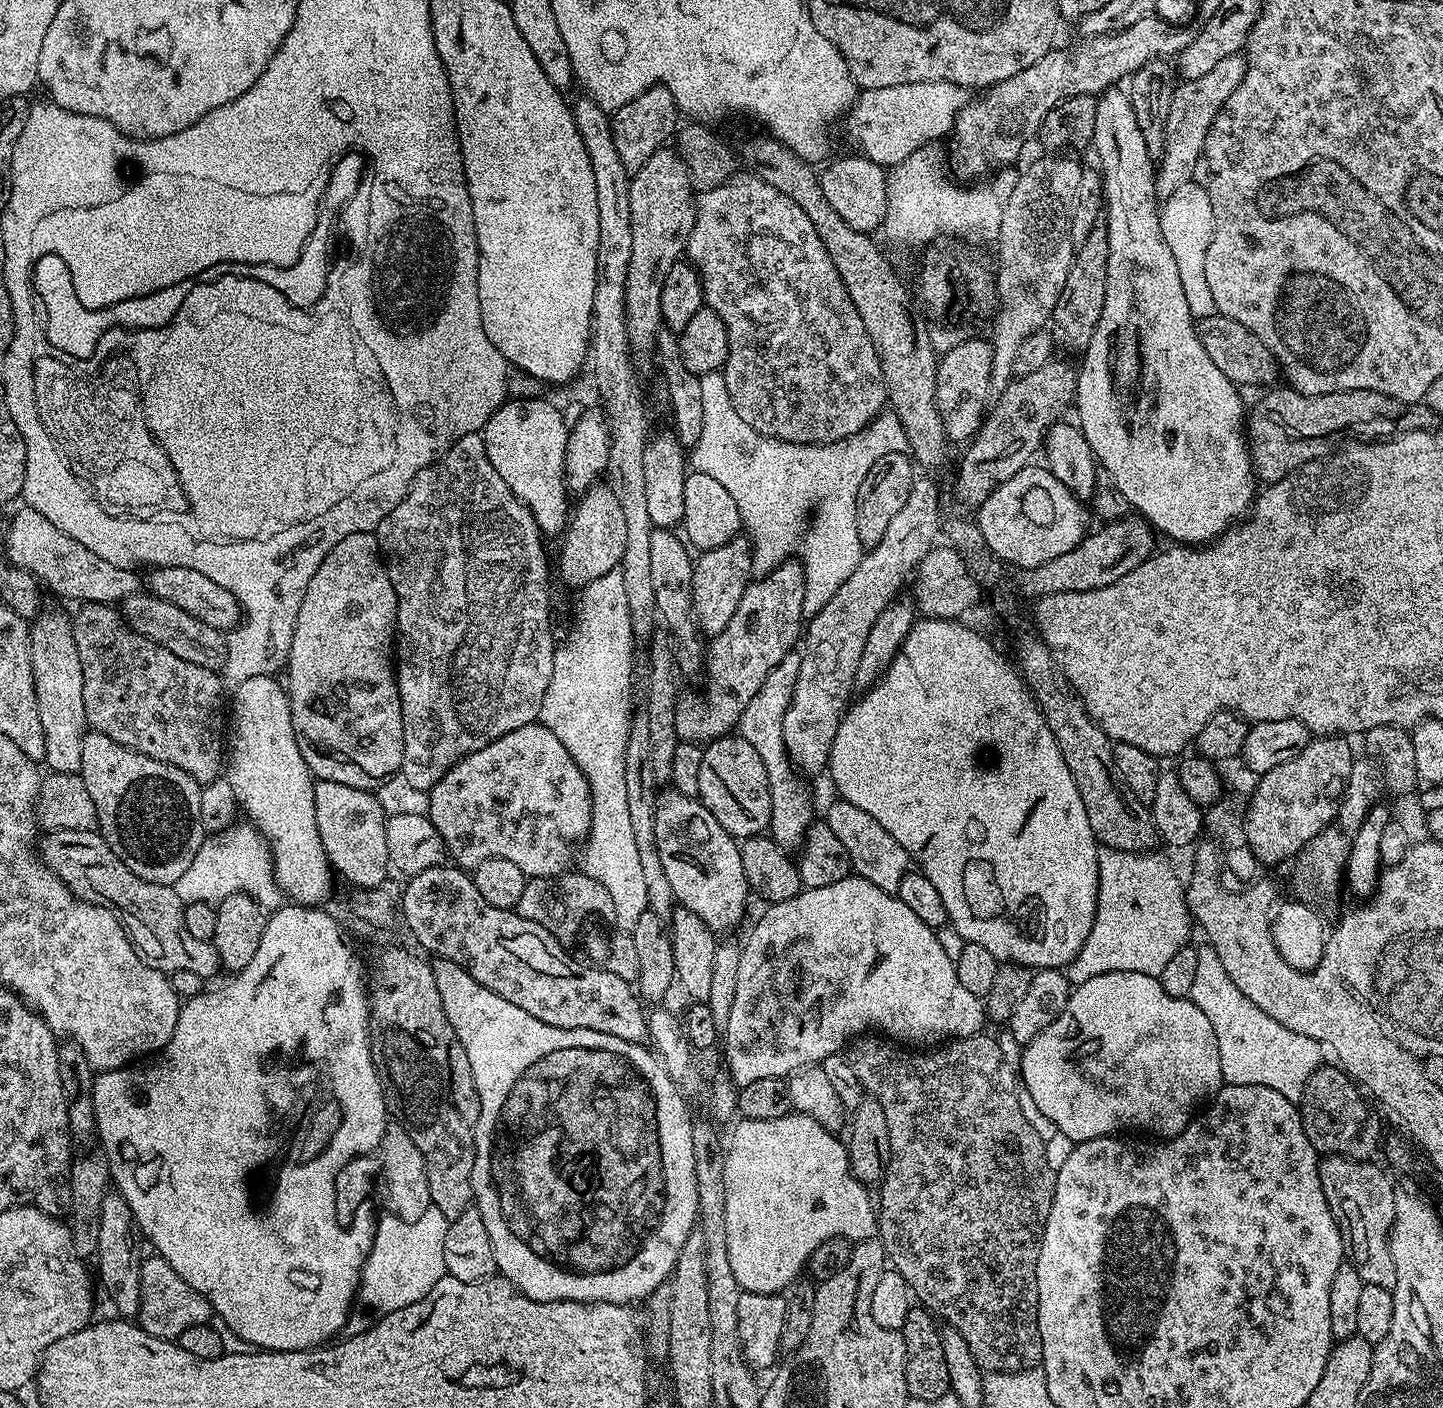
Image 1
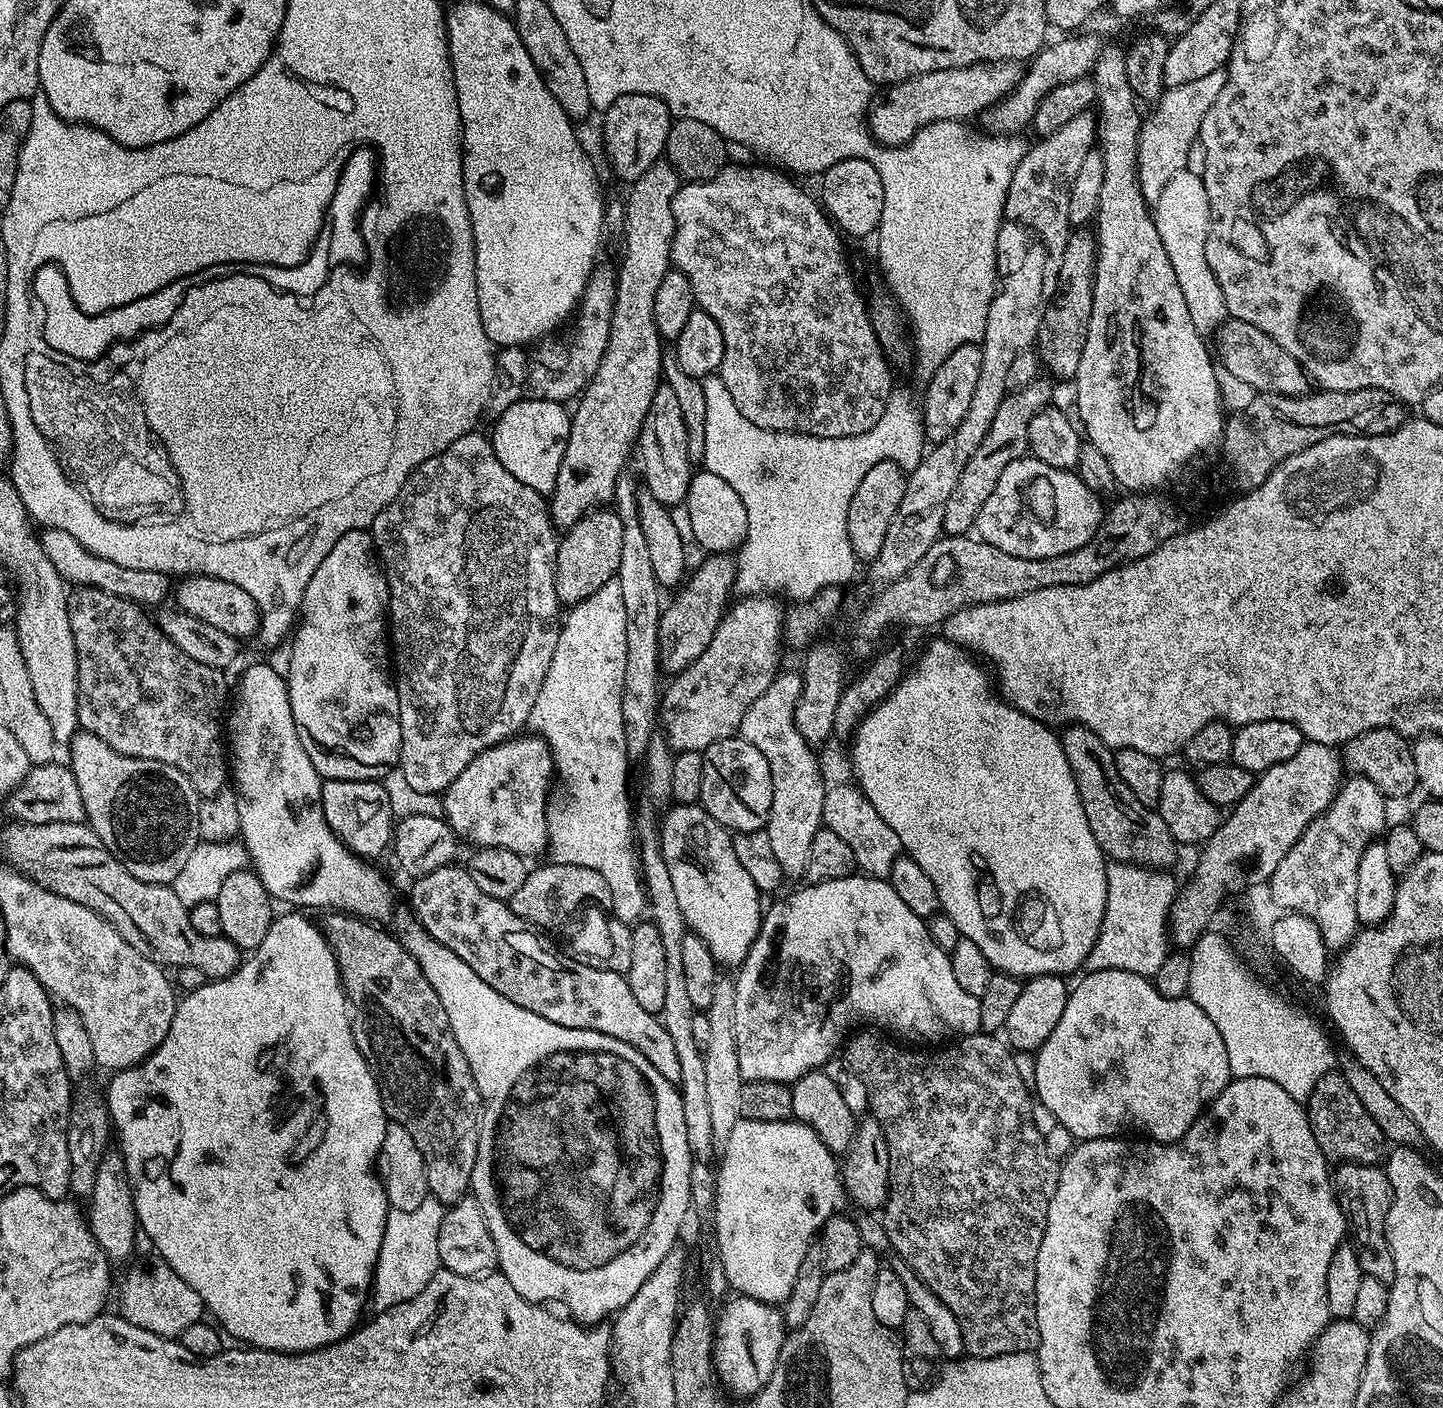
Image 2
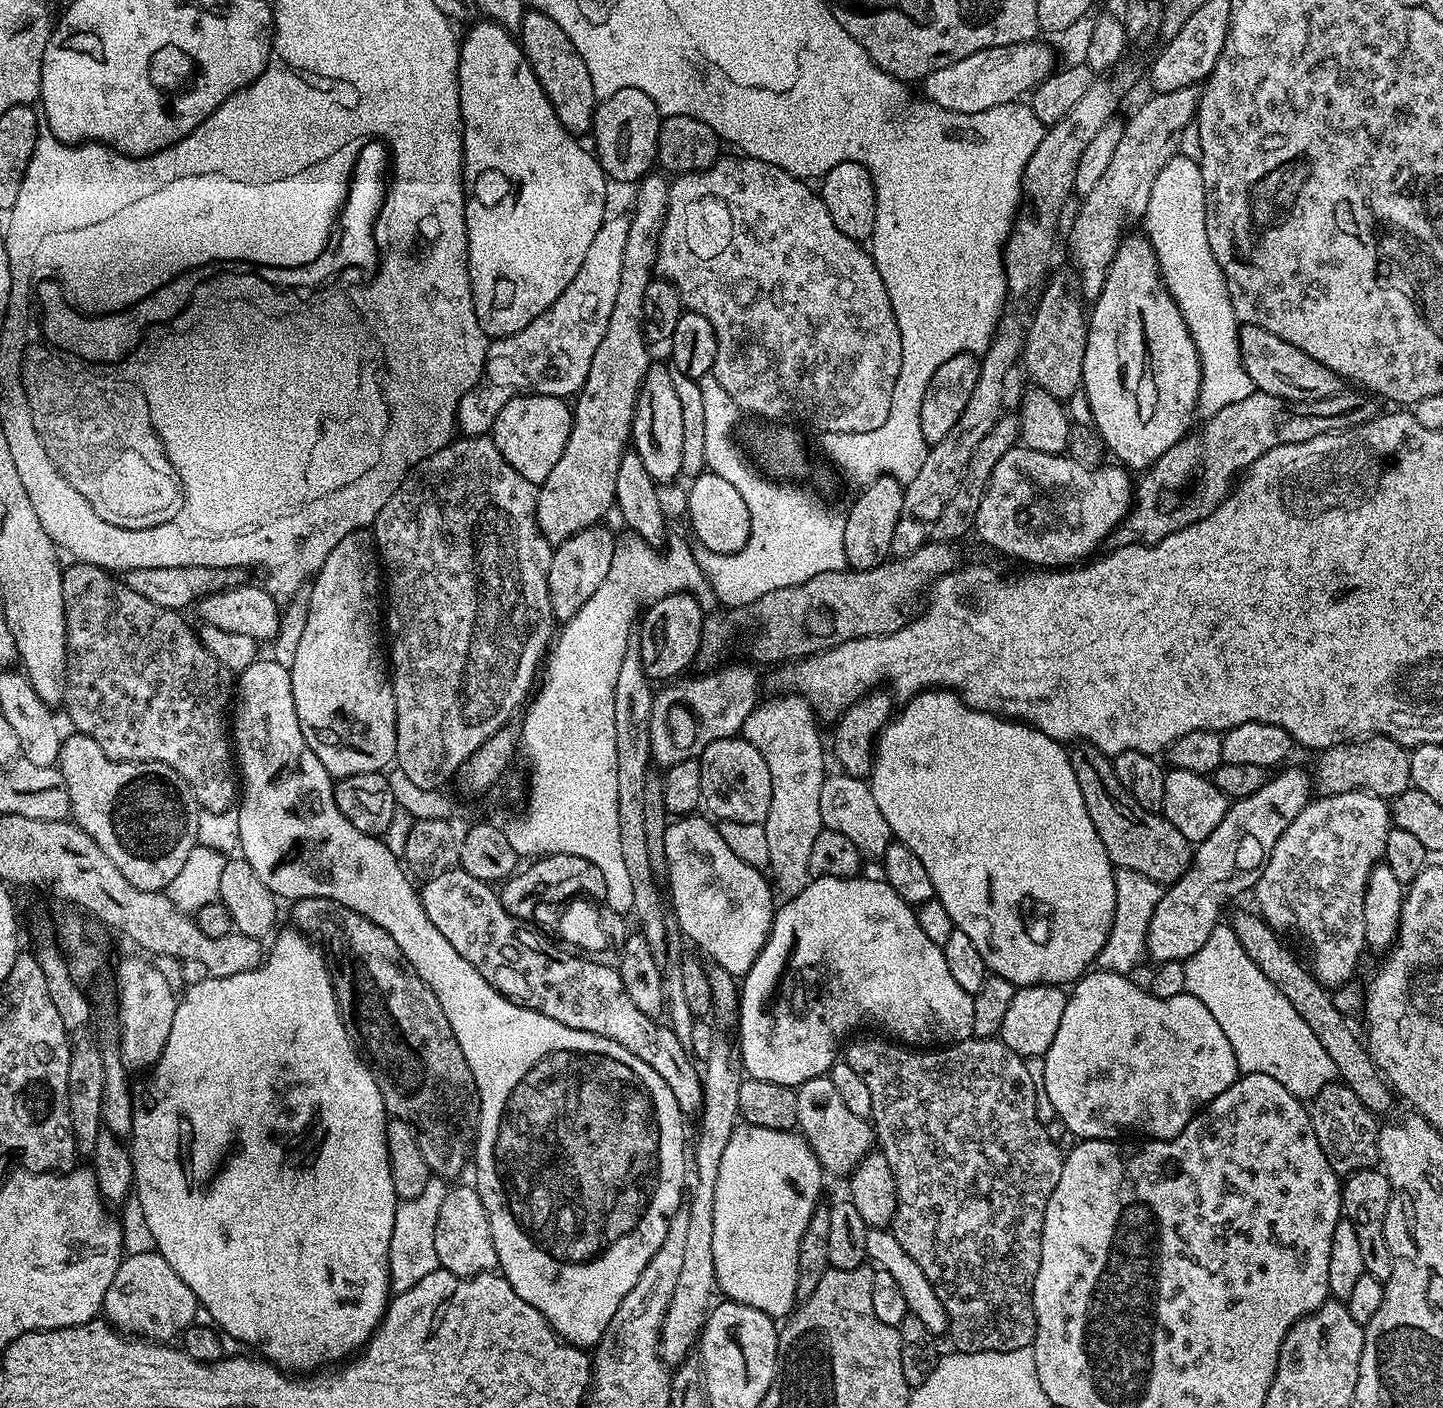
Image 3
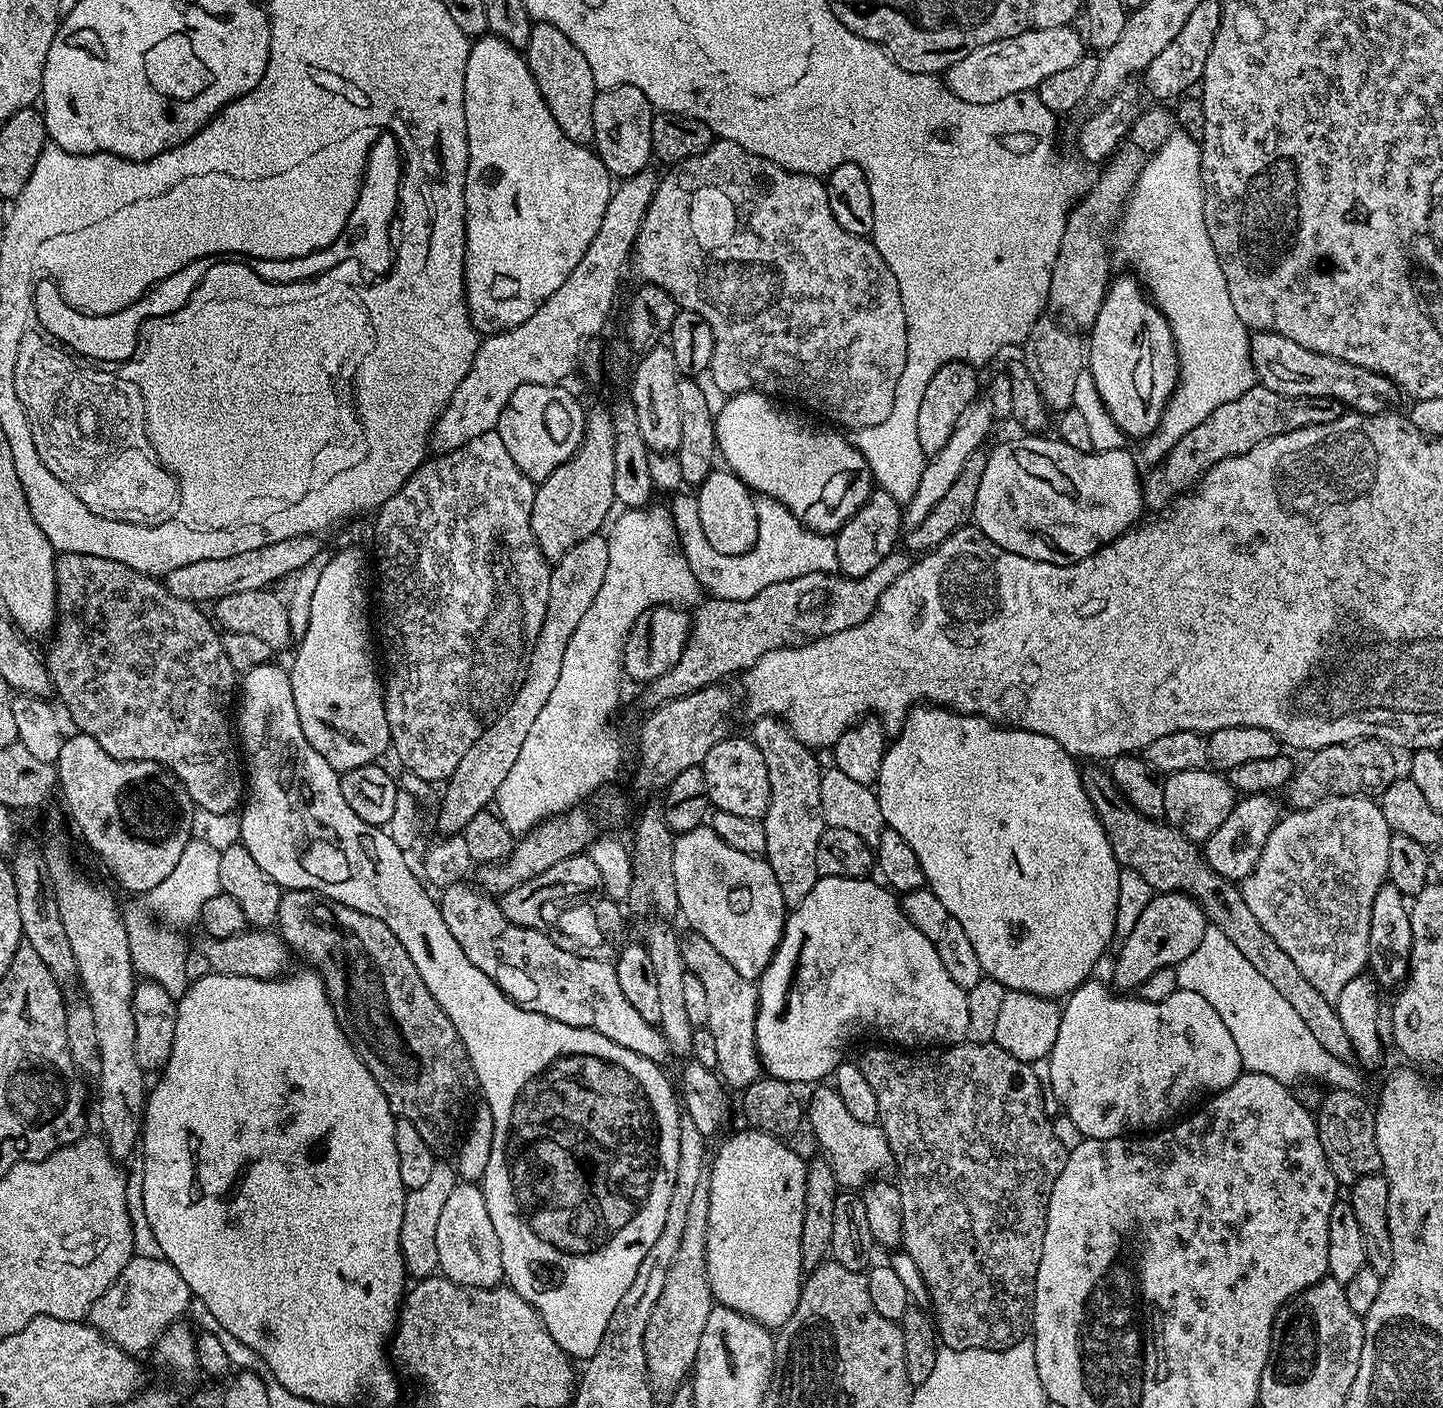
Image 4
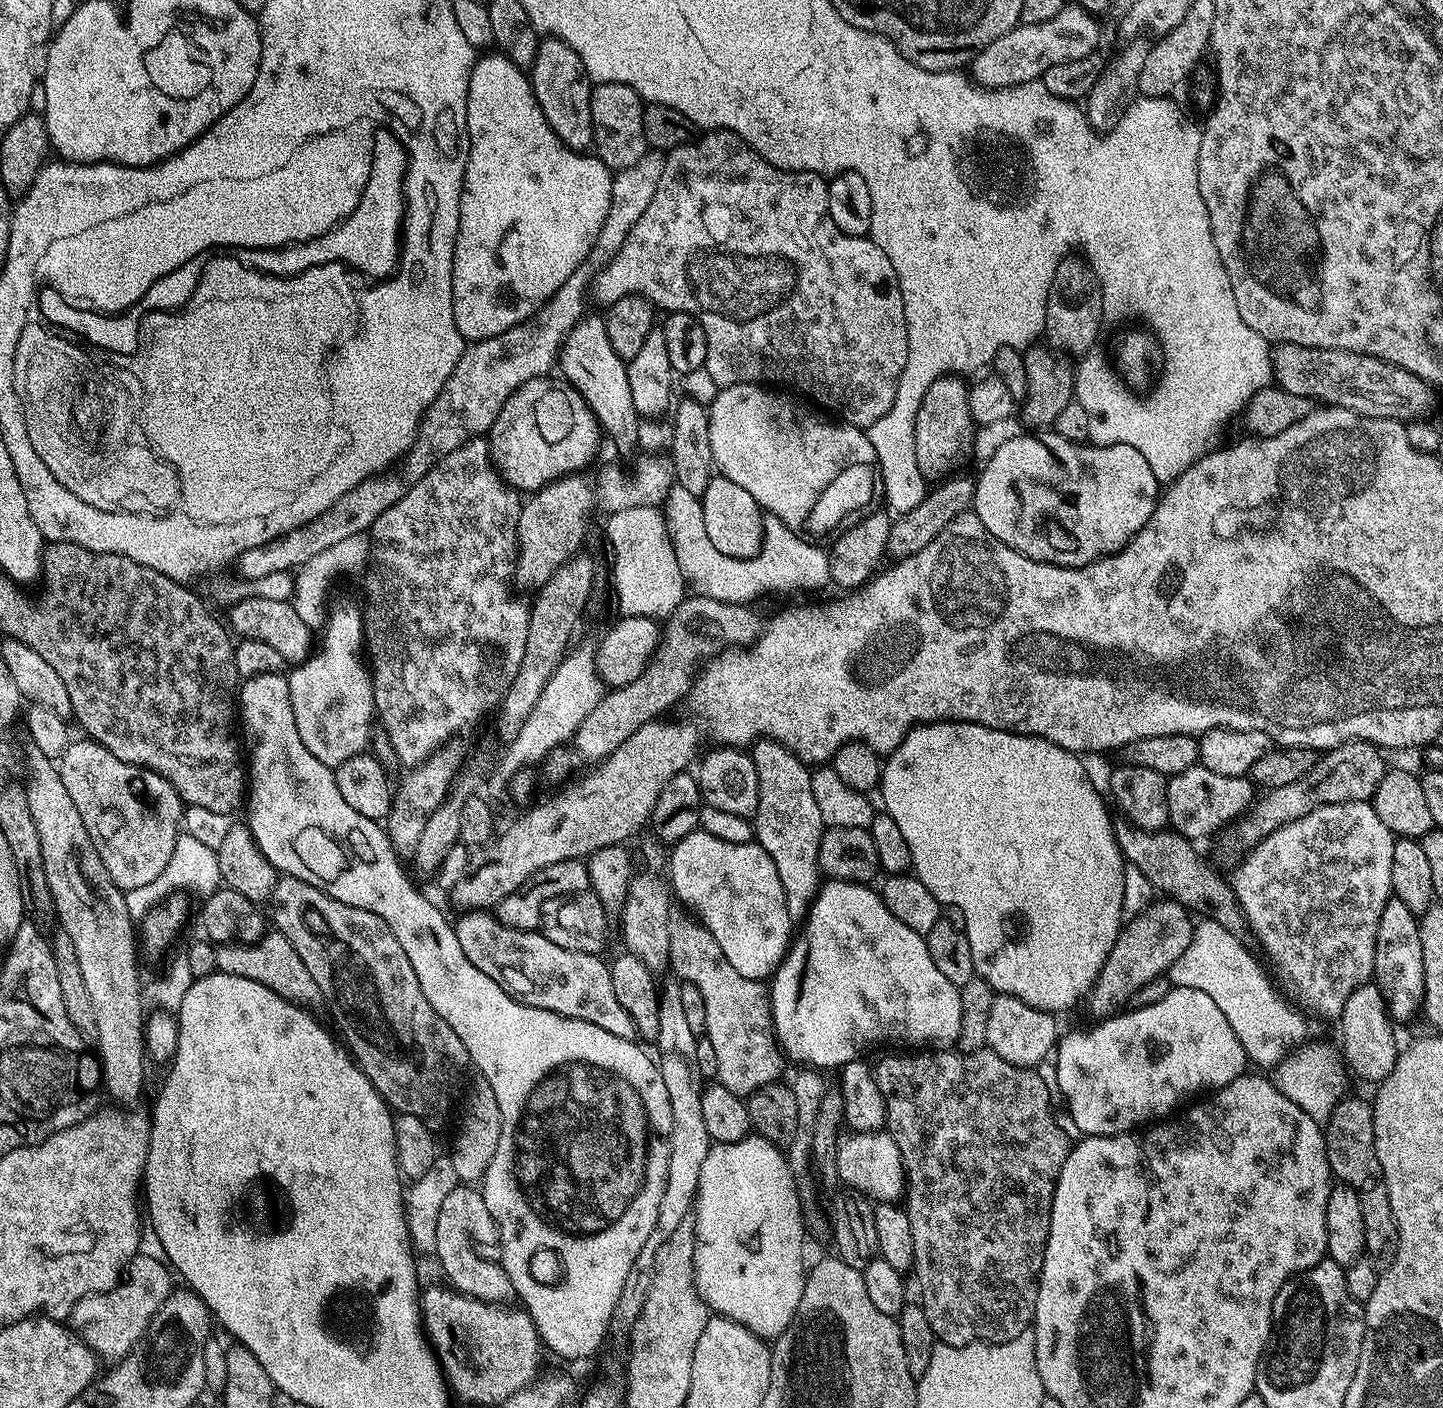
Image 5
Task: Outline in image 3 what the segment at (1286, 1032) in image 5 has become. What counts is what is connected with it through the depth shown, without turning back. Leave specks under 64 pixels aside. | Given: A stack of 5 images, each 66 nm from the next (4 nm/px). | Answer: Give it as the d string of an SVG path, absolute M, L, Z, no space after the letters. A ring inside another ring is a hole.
M1227 923L1217 924L1205 944L1184 961L1184 969L1185 993L1198 998L1214 1014L1230 1041L1230 1050L1234 1050L1241 1073L1270 1074L1274 1082L1282 1082L1302 1102L1311 1102L1327 1084L1337 1079L1334 1062L1322 1050L1322 1042L1314 1038L1310 1026L1302 1022L1298 1010L1286 1002L1274 982L1254 966L1250 954L1242 950L1242 942L1238 942Z

